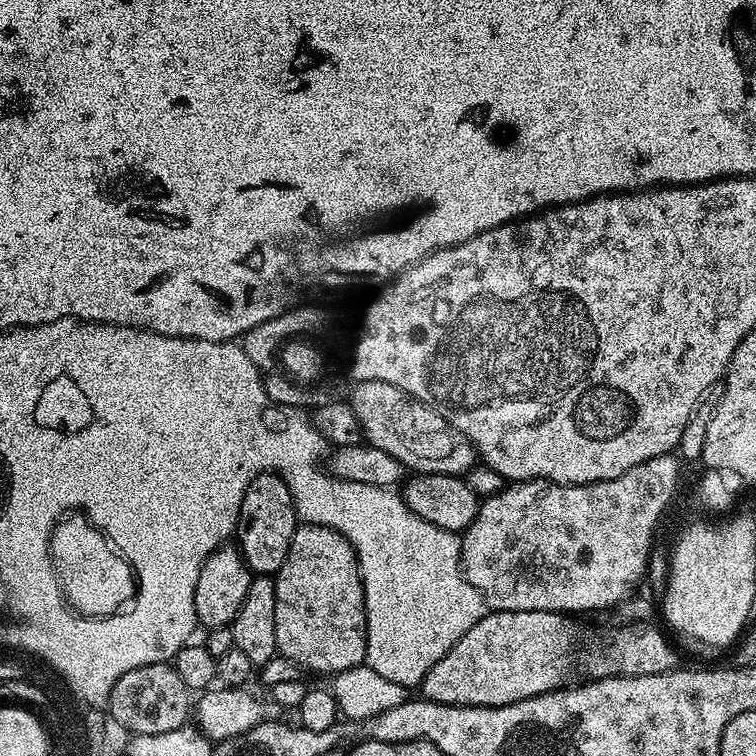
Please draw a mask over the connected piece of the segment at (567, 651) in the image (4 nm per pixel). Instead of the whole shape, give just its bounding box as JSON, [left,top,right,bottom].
[418,610,576,708]

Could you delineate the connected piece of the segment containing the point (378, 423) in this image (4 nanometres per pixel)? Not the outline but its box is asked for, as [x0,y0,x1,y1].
[350,381,477,477]

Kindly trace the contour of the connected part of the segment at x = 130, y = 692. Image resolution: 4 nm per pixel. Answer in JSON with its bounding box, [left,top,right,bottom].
[106,662,194,736]

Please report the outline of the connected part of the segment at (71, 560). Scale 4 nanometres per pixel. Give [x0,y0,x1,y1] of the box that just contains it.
[52,514,132,612]

